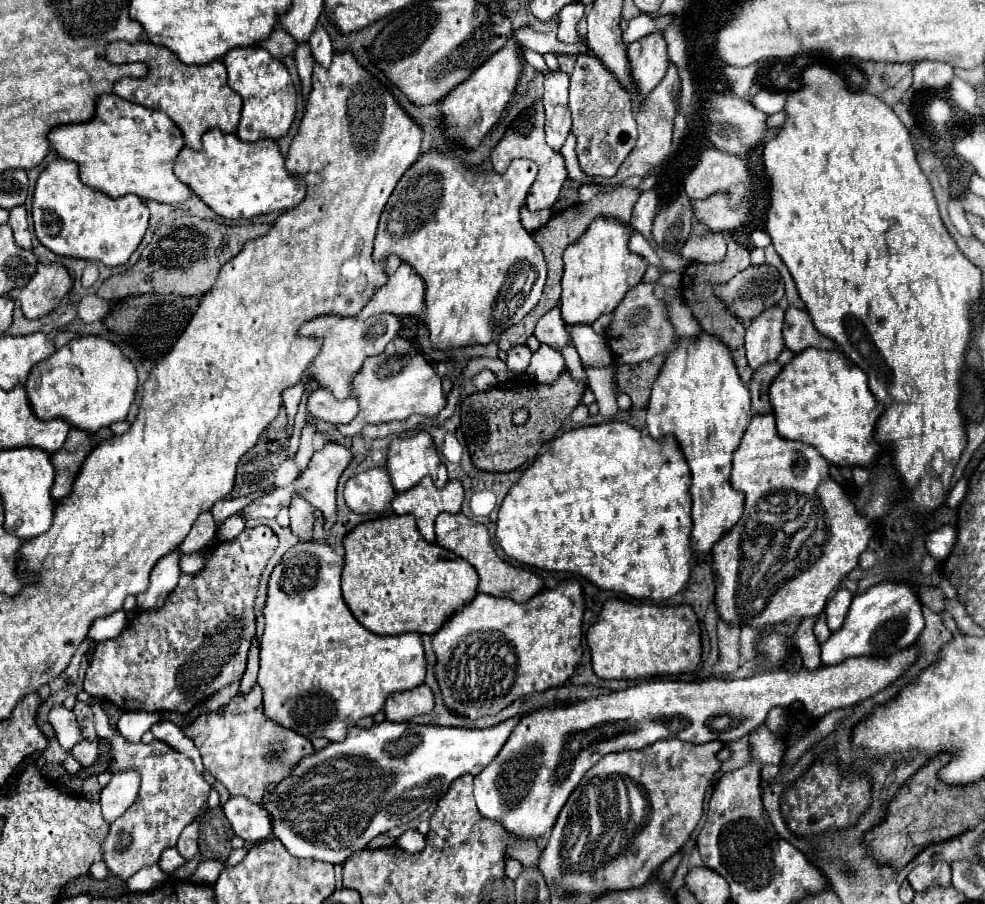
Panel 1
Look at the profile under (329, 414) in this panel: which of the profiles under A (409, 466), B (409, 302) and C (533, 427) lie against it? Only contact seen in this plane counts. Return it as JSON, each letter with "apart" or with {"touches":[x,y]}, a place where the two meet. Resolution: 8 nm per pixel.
{"A":"apart","B":"apart","C":"apart"}

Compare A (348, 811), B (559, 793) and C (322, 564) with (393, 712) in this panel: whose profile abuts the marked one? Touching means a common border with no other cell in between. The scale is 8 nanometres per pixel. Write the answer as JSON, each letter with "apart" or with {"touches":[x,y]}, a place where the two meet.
{"A":{"touches":[397,722]},"B":"apart","C":{"touches":[400,691]}}

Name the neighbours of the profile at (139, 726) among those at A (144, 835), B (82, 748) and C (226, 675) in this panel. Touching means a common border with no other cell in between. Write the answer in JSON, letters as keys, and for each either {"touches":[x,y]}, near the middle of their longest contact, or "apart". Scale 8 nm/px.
{"A":{"touches":[124,737]},"B":"apart","C":{"touches":[143,710]}}

